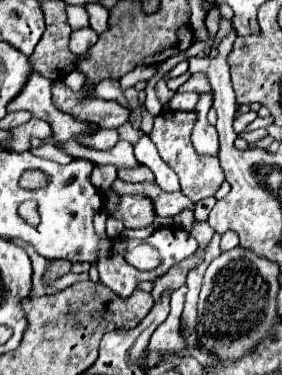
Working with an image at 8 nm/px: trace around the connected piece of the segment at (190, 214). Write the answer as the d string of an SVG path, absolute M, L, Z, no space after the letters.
M186 209L174 217L175 225L179 226L181 230L185 230L186 232L191 230L191 226L194 221L194 210L190 209Z

